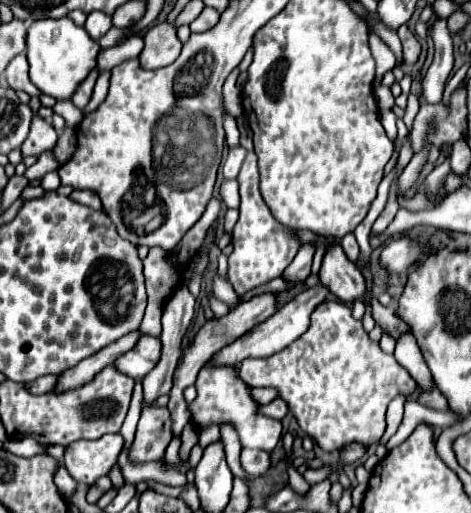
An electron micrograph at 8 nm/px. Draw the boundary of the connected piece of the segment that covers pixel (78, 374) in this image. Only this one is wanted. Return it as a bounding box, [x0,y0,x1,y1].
[55,330,141,392]

